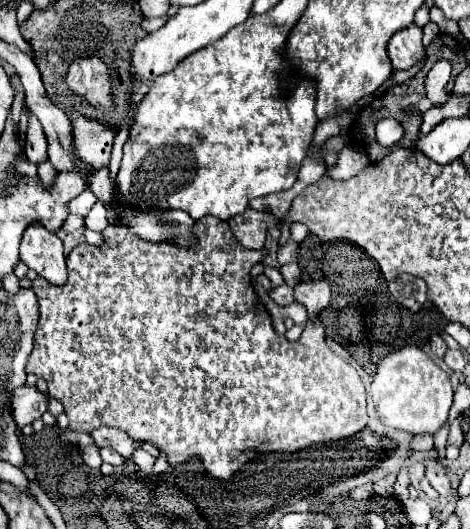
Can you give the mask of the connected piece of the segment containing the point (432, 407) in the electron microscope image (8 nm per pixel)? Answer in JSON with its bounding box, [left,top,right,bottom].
[370,346,452,434]

